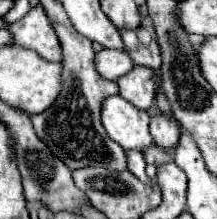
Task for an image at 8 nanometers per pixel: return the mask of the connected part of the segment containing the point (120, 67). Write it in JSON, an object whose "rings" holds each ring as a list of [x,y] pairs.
{"rings":[[[102,49],[96,53],[96,69],[104,79],[120,79],[124,73],[128,73],[134,65],[124,49]]]}

